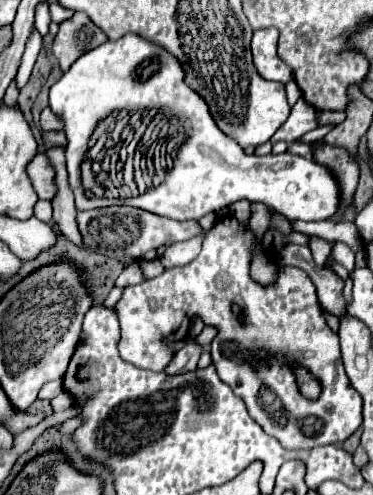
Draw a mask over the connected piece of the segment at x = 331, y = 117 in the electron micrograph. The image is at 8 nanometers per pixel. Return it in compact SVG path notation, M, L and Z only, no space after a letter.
M317 111L317 116L319 116L319 124L340 124L345 118L345 113L340 113L338 111Z

